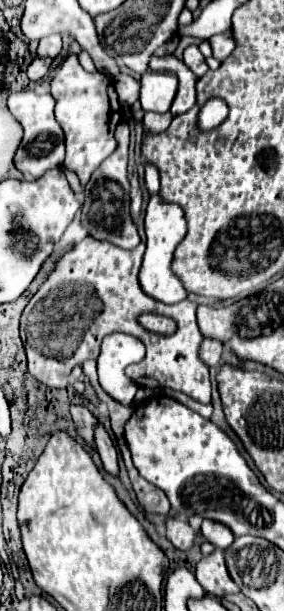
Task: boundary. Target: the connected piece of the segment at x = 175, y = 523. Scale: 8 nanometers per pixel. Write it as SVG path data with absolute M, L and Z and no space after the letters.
M178 517L167 518L167 538L171 540L171 544L179 550L189 550L193 546L195 540L195 530L189 526L187 519L179 519Z

